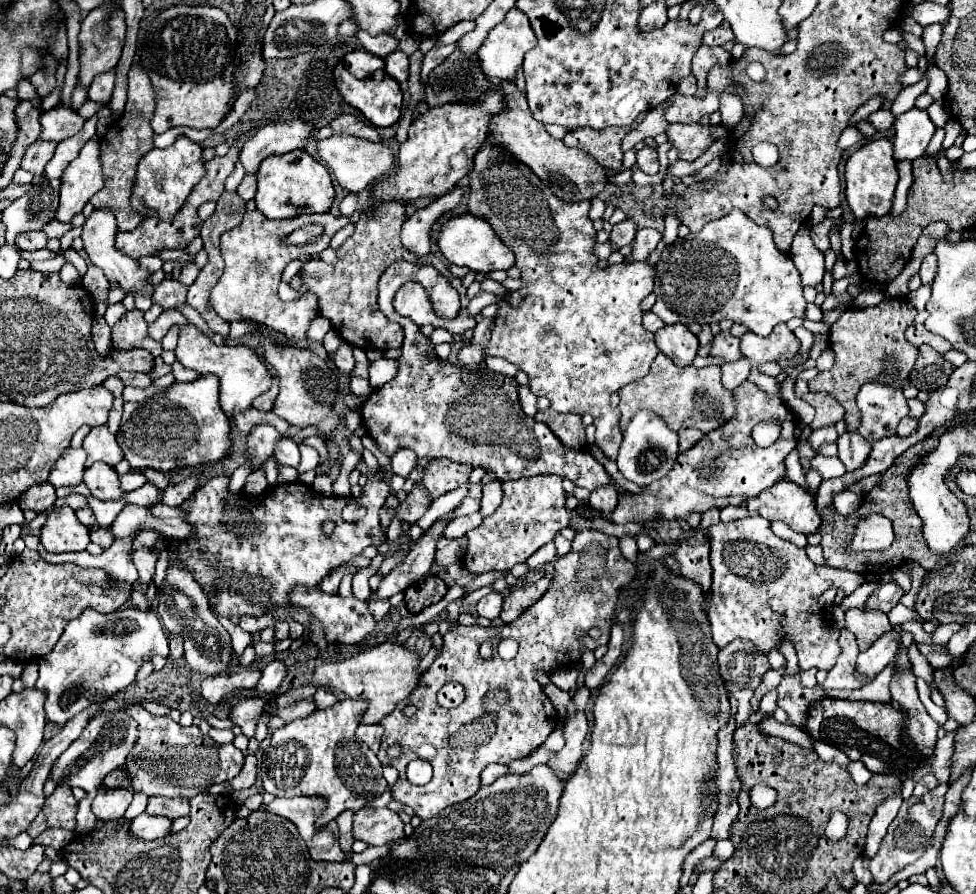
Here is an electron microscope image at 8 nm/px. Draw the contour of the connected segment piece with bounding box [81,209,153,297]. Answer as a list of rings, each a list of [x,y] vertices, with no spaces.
[[[95,209],[93,215],[85,221],[83,225],[83,233],[81,233],[81,239],[85,243],[85,251],[87,251],[87,257],[91,259],[93,265],[97,265],[99,269],[103,269],[105,277],[111,281],[111,283],[117,283],[125,293],[131,293],[131,295],[145,295],[145,297],[151,297],[153,295],[153,285],[149,283],[149,269],[147,267],[141,267],[137,259],[131,259],[127,255],[123,255],[117,247],[115,247],[115,235],[117,235],[117,225],[115,225],[115,217],[111,211],[107,209]]]

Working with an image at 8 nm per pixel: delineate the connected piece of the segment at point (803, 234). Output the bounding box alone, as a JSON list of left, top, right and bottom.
[789,223,825,287]

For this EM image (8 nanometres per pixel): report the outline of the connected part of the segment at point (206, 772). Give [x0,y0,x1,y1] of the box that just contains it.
[125,705,245,799]

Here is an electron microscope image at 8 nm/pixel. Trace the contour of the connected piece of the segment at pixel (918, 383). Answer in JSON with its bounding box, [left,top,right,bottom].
[909,345,953,393]

